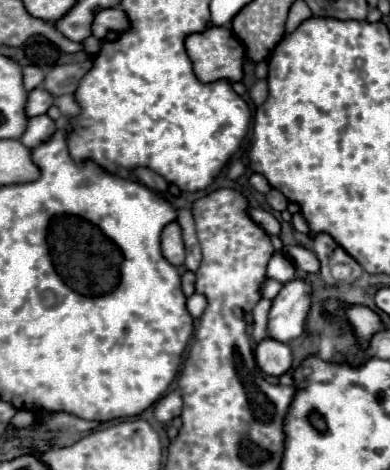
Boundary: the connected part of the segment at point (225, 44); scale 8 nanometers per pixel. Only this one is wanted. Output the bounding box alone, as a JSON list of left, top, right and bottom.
[185,27,243,83]

